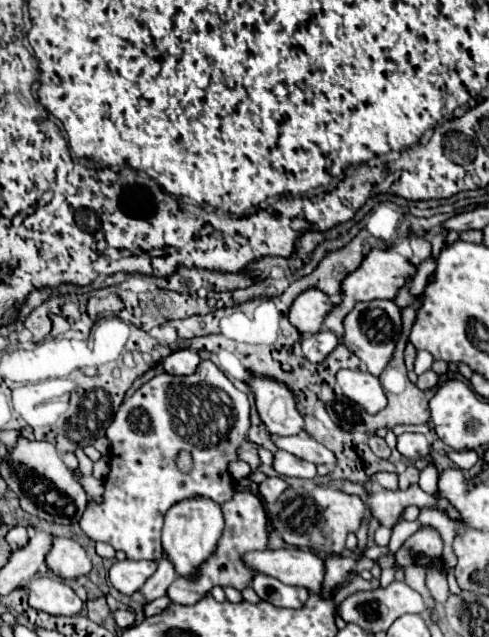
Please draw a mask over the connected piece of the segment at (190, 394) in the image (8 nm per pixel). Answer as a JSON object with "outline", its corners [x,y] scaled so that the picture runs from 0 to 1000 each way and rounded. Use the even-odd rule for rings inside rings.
{"outline":[[[409,567],[393,589],[348,589],[327,586],[294,601],[274,620],[258,623],[217,673],[217,686],[229,695],[225,708],[225,743],[213,752],[213,777],[209,790],[184,786],[180,799],[164,815],[168,834],[188,849],[213,849],[229,856],[237,865],[254,865],[262,878],[311,878],[323,881],[331,874],[327,834],[335,805],[348,793],[368,783],[393,777],[425,777],[442,790],[458,790],[474,780],[474,749],[466,746],[466,727],[483,724],[483,702],[503,692],[503,677],[511,670],[511,633],[503,617],[487,614],[474,598],[434,570]],[[364,708],[389,708],[397,717],[397,733],[389,743],[368,743],[356,721]]]}

